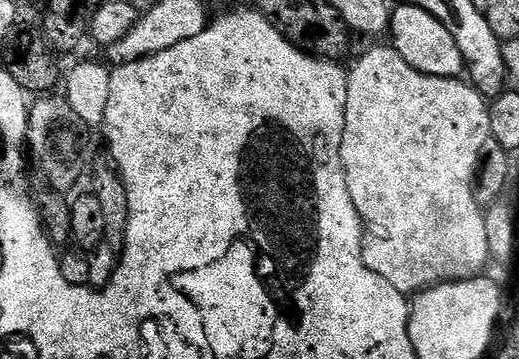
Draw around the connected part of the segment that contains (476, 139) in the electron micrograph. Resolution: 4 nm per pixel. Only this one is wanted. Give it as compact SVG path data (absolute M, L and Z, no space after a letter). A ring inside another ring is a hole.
M392 45L385 46L364 52L346 77L348 105L340 153L352 205L362 218L364 265L403 293L481 276L491 257L486 217L474 196L474 174L480 149L492 138L490 103L469 82L420 73Z

